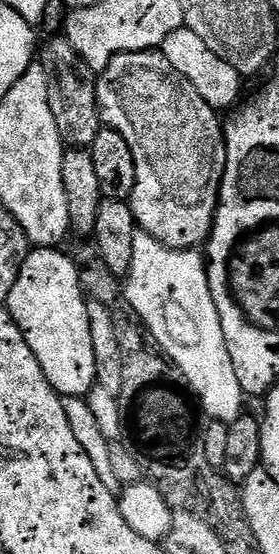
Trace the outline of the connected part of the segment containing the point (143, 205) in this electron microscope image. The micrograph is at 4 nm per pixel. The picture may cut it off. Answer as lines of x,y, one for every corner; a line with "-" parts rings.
144,49
134,53
120,53
97,78
97,106
101,108
101,124
114,129
131,147
135,159
135,187
129,197
129,206
137,220
140,232
149,233
159,243
172,249
197,249
209,240
217,210
219,191
227,167
225,131
218,110
212,109
167,63
160,51

